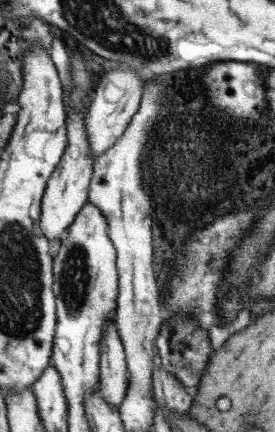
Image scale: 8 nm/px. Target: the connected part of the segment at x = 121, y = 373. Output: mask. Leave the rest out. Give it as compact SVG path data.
M116 317L102 326L100 353L100 392L110 405L120 407L127 393L129 373Z

